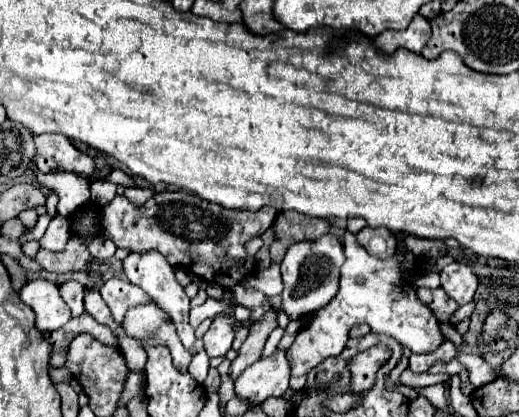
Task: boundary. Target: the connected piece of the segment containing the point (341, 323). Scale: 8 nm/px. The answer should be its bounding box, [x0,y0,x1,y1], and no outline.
[288,233,445,377]

